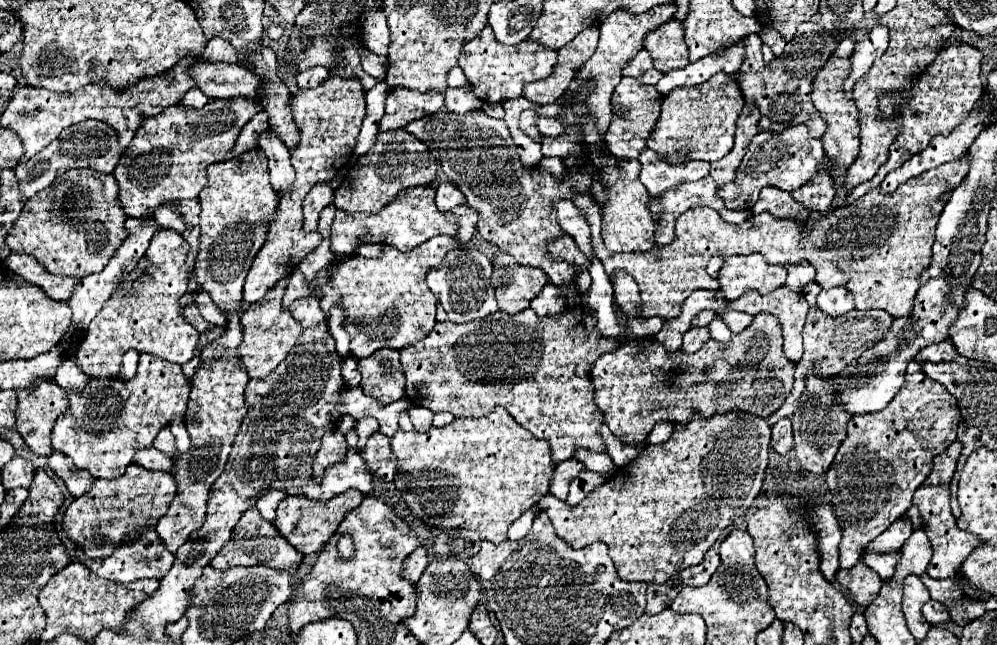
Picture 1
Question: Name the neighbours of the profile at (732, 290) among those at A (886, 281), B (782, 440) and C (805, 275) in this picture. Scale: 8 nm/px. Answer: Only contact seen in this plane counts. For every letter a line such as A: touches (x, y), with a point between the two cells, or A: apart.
A: touches (760, 255)
B: apart
C: touches (786, 276)

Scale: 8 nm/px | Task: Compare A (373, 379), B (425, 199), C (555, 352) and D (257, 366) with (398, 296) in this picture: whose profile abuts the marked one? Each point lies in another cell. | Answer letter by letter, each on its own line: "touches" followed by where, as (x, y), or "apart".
A: touches (378, 350)
B: touches (418, 244)
C: touches (420, 340)
D: touches (284, 294)

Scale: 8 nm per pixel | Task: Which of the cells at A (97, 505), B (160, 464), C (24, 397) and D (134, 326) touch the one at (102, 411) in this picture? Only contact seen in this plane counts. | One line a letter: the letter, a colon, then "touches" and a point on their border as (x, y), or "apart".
A: touches (114, 478)
B: touches (138, 450)
C: touches (56, 420)
D: touches (161, 358)

